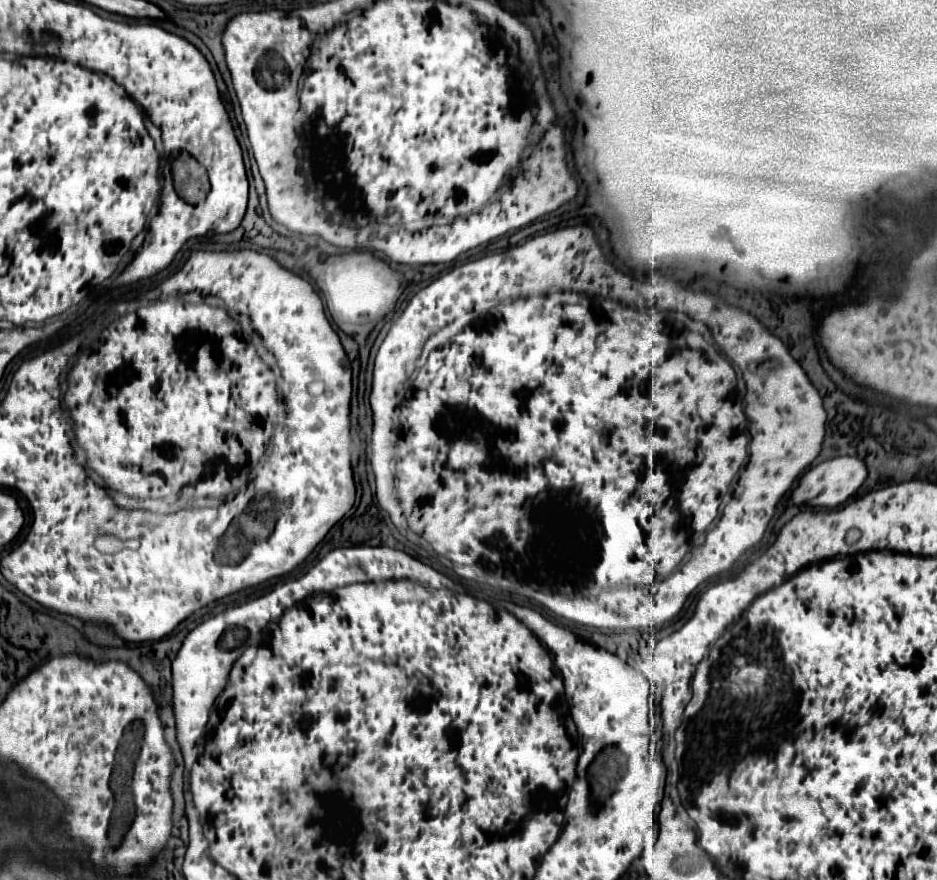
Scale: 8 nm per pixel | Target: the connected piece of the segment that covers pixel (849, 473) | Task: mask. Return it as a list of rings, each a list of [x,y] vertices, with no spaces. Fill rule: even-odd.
[[[836,457],[830,461],[824,461],[820,465],[810,467],[798,487],[792,493],[792,501],[794,505],[810,505],[810,507],[836,507],[840,503],[844,503],[850,495],[854,495],[858,491],[858,487],[866,481],[868,477],[868,469],[866,463],[860,457]]]

